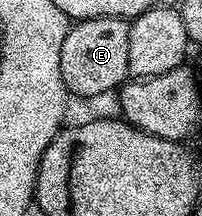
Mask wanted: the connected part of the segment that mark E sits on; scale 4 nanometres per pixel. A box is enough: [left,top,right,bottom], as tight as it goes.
[59,17,130,97]

